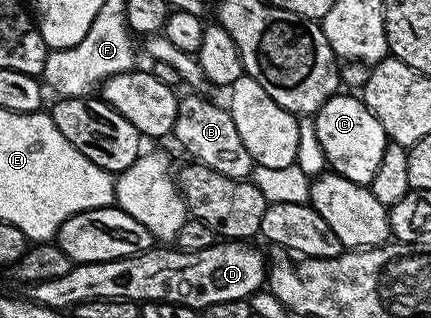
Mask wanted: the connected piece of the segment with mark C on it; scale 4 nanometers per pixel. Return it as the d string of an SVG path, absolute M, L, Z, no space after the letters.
M337 93L330 96L322 105L322 109L316 112L314 118L316 121L316 129L318 142L322 145L322 152L327 159L327 166L333 172L342 177L346 177L355 183L365 185L371 184L374 173L378 173L378 165L382 165L382 153L386 153L386 145L390 142L388 134L382 129L382 125L378 125L378 117L374 117L374 113L370 113L370 109L364 103L363 98L354 96L355 94L346 93L343 95Z

